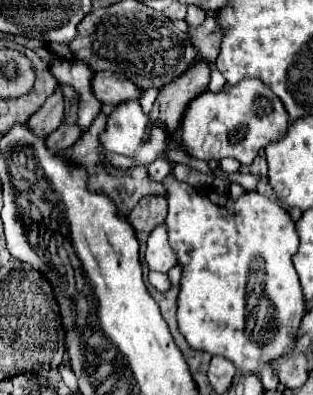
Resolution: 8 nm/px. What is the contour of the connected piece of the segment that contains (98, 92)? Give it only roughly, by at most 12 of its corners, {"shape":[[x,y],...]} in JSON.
{"shape":[[99,71],[91,89],[103,105],[139,99],[141,89],[123,75]]}

